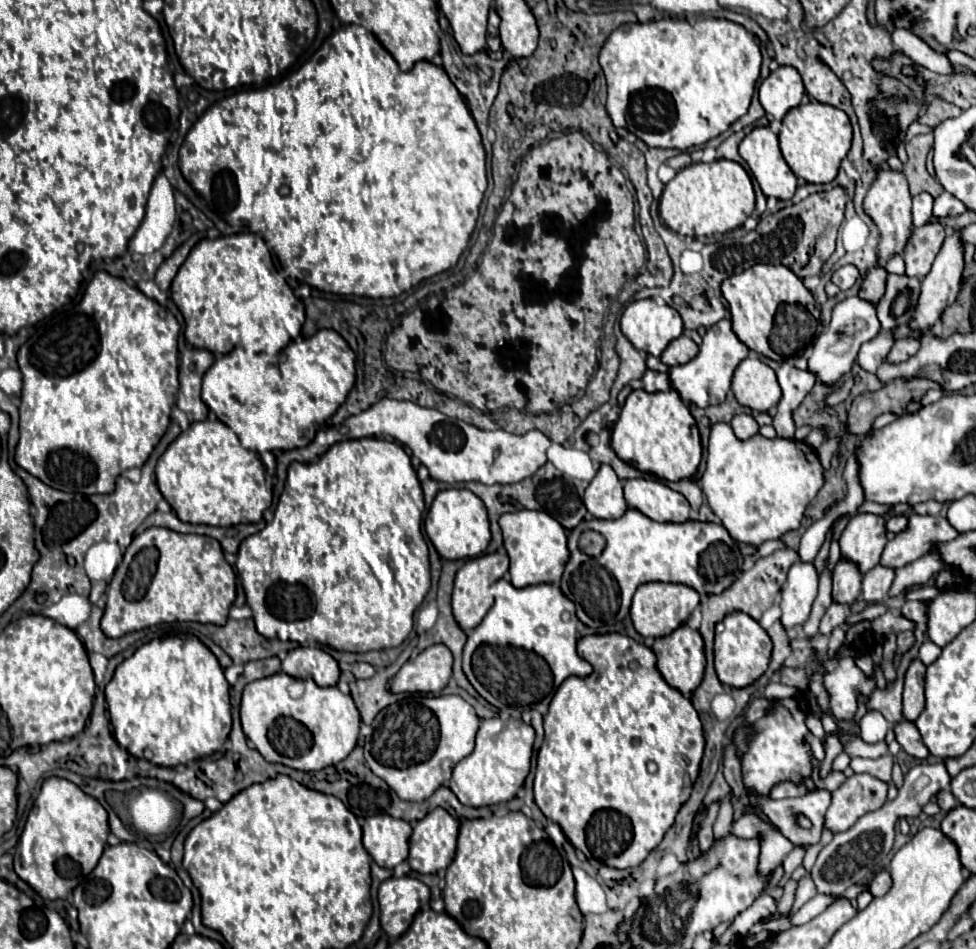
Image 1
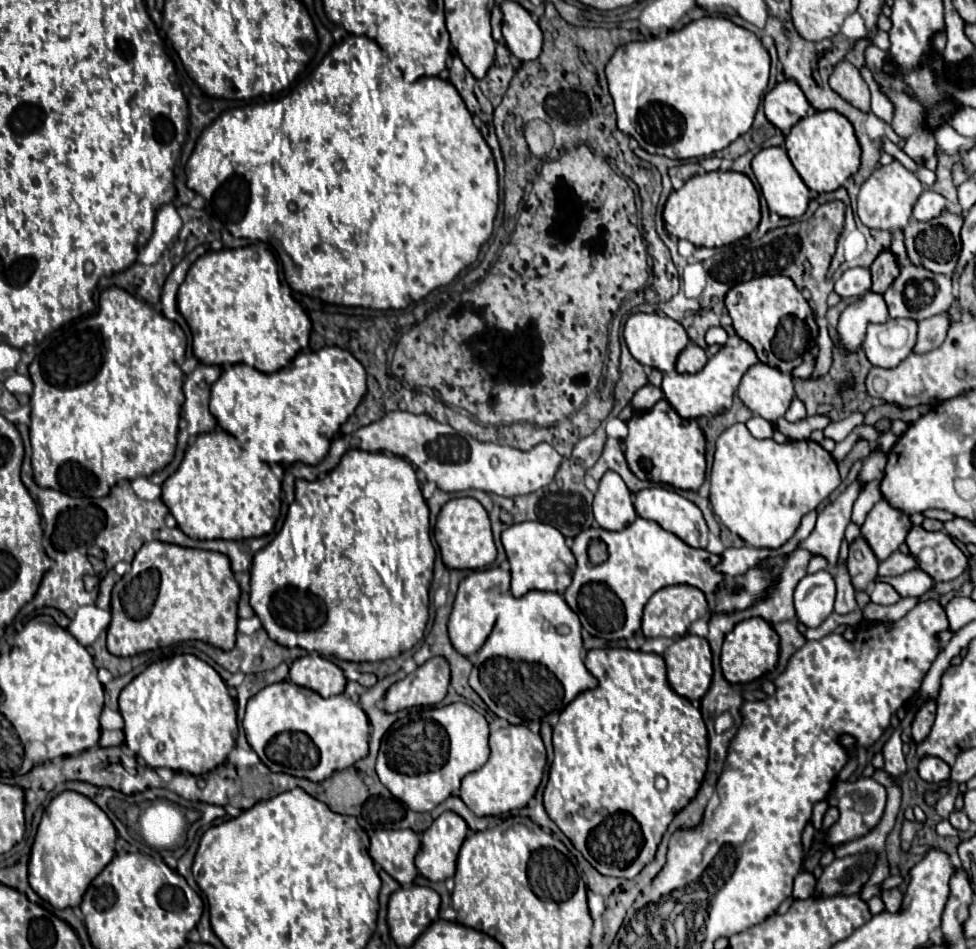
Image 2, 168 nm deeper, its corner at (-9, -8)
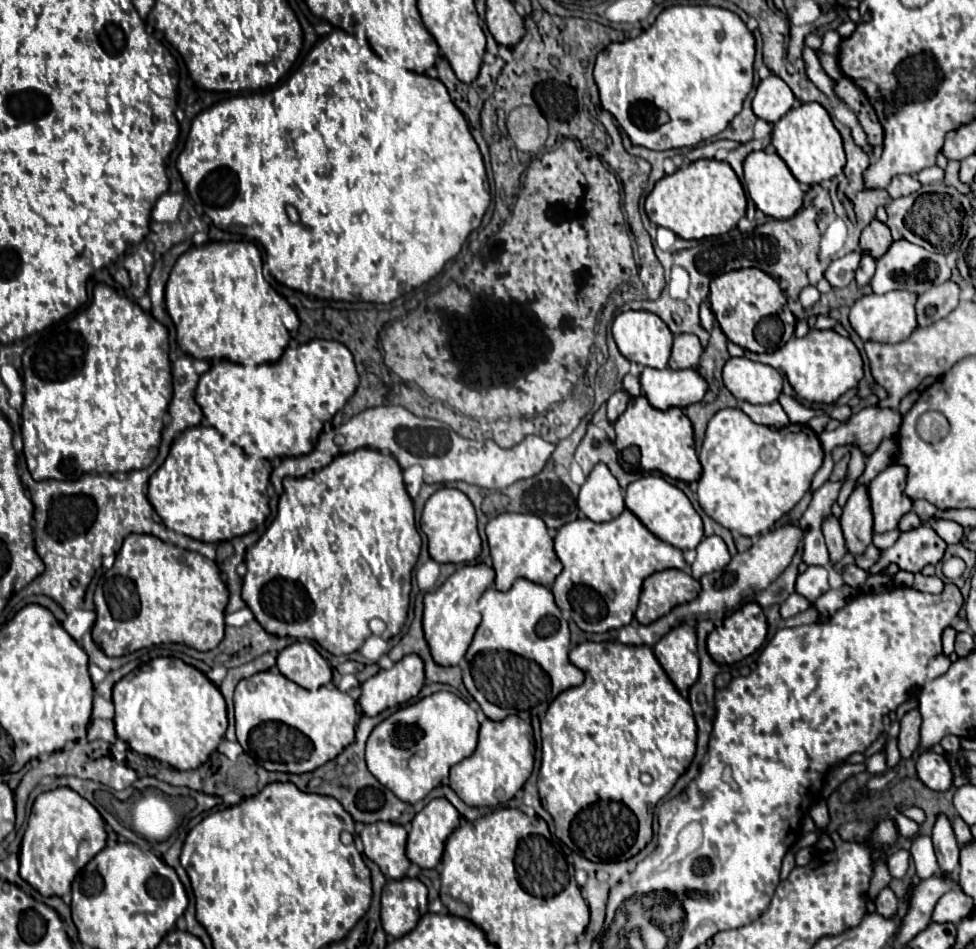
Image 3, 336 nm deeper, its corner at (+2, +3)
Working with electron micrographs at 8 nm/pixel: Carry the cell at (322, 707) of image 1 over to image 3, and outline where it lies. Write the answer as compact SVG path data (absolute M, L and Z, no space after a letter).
M276 669L262 671L236 685L236 737L244 753L266 771L310 773L336 759L342 749L354 741L354 727L359 716L356 705L350 695L336 687L308 691L288 681Z

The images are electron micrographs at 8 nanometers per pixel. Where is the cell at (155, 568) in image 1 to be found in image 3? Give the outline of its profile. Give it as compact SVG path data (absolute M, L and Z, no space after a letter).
M128 535L116 555L116 563L98 583L94 605L96 623L92 639L108 657L122 657L138 649L160 643L182 643L196 651L210 651L224 639L224 609L228 603L228 589L220 579L214 561L200 553L168 545L152 535Z

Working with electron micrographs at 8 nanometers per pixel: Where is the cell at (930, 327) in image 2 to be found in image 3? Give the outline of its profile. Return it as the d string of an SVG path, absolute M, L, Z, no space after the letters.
M946 281L944 285L932 285L928 293L922 293L916 303L916 313L918 313L918 325L926 327L932 325L934 321L940 321L946 317L960 299L960 287L956 281Z

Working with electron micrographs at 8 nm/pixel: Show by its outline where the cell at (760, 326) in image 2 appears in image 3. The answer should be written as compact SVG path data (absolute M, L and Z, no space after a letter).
M740 269L740 271L730 271L730 273L724 273L724 275L716 277L710 283L710 309L716 317L716 321L720 323L720 329L724 331L724 335L732 343L740 345L742 349L754 351L754 353L764 353L766 351L754 339L756 323L766 315L788 311L786 297L784 297L782 289L778 287L776 279L762 273L760 269Z

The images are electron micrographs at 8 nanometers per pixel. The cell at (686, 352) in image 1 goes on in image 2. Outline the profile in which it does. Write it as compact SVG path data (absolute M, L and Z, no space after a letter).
M689 344L689 346L679 354L675 368L677 368L679 374L685 374L685 372L693 374L693 372L699 372L705 364L707 364L707 354L705 354L705 350L699 348L699 346Z

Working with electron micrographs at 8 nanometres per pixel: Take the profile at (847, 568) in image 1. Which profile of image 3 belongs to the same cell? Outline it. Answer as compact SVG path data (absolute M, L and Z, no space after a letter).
M858 485L852 495L848 497L848 503L844 505L844 513L840 517L846 547L850 553L860 555L864 549L872 543L872 507L870 507L868 487Z

